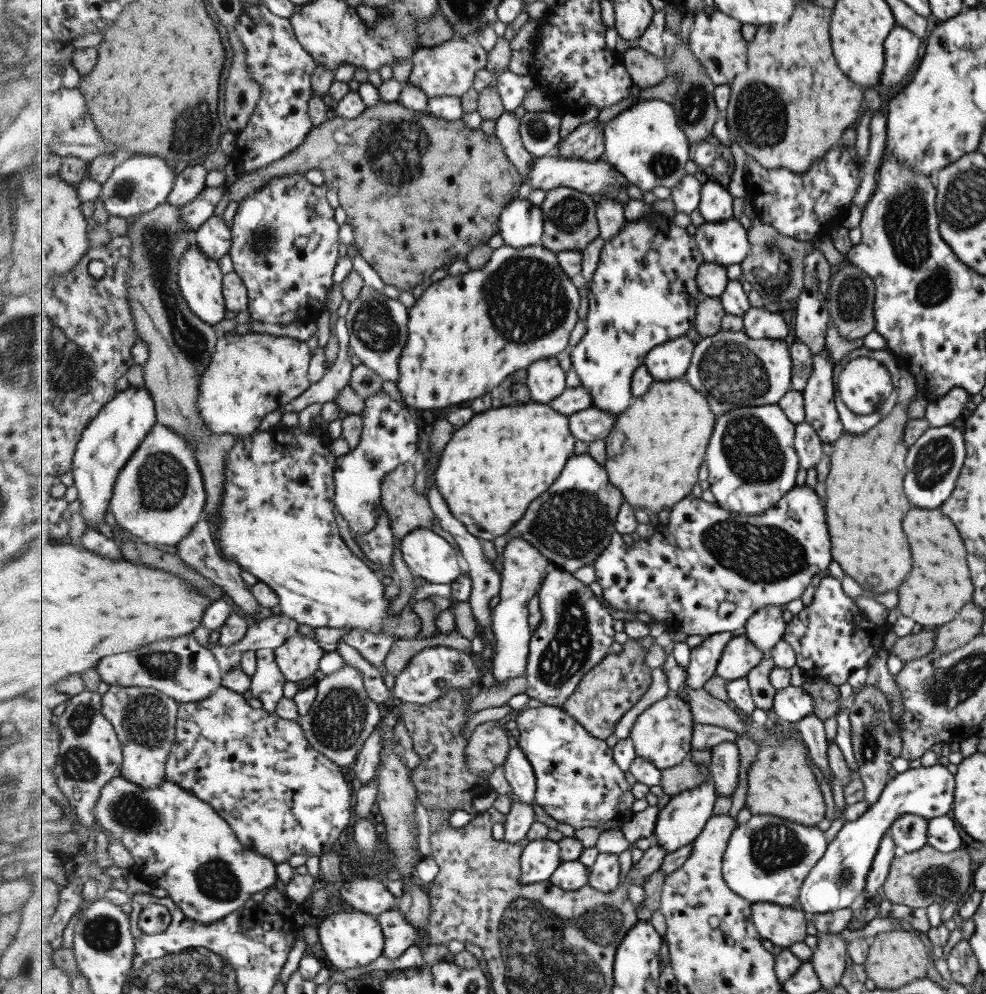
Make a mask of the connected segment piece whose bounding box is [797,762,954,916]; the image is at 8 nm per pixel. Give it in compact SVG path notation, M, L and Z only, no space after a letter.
M939 762L933 766L907 769L890 778L877 801L857 820L843 823L831 840L831 848L827 847L825 856L821 856L811 867L801 884L797 908L803 910L807 916L851 908L855 898L864 896L865 876L889 824L903 814L917 814L926 819L950 814L953 792L954 775Z

